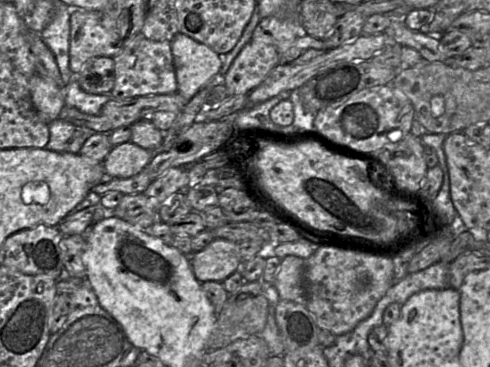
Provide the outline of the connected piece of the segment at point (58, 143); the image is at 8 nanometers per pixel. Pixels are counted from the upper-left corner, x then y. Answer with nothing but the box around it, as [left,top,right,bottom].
[45,119,94,154]

